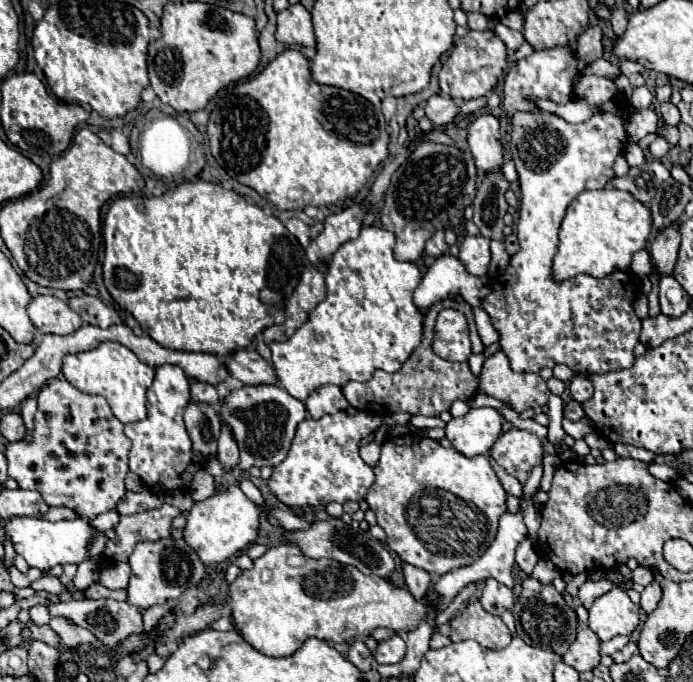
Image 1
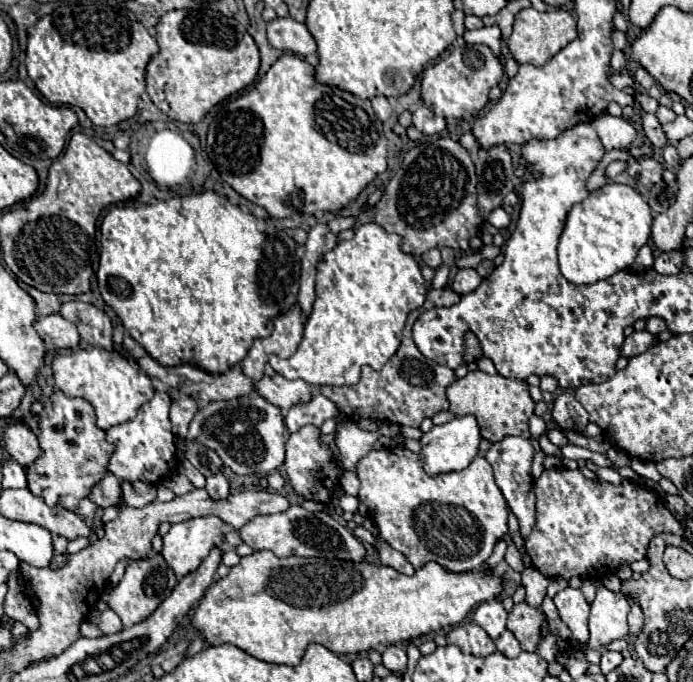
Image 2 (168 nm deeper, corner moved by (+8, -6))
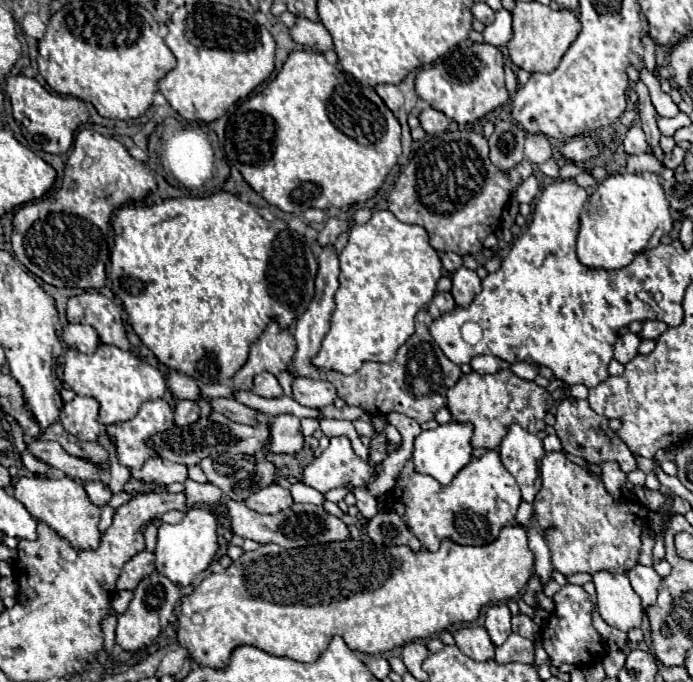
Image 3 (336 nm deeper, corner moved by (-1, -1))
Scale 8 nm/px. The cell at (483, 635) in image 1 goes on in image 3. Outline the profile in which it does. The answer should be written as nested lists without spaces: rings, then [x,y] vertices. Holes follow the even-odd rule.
[[[462,626],[456,634],[456,646],[474,660],[490,660],[494,658],[494,644],[484,626]]]

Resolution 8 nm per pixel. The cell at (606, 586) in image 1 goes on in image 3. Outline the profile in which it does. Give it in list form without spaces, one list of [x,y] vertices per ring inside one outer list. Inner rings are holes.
[[[566,584],[560,588],[558,594],[554,594],[556,612],[550,620],[550,626],[544,626],[540,632],[540,642],[546,648],[548,656],[552,658],[554,666],[560,666],[562,662],[574,664],[574,666],[586,666],[592,662],[600,662],[604,656],[604,646],[598,636],[598,632],[592,628],[592,600],[584,592],[582,586]]]

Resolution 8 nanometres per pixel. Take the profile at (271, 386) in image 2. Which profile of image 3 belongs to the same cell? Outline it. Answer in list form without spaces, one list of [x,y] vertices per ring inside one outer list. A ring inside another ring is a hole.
[[[296,376],[292,382],[292,396],[302,406],[326,408],[336,400],[336,388],[324,378],[304,378]]]

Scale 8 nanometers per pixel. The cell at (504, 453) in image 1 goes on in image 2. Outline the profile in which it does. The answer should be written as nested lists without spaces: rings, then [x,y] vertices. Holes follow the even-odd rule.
[[[505,437],[497,443],[491,445],[491,449],[485,453],[485,459],[491,463],[493,473],[495,473],[495,481],[501,489],[501,493],[507,499],[507,505],[511,507],[511,511],[515,513],[515,517],[519,519],[519,529],[521,529],[521,537],[527,539],[533,525],[535,525],[535,493],[533,493],[533,475],[531,475],[531,461],[533,461],[533,445],[529,439],[525,437]]]

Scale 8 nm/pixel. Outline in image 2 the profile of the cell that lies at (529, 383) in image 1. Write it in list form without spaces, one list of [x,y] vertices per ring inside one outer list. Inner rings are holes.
[[[471,371],[447,387],[447,399],[449,411],[455,417],[475,415],[477,425],[481,427],[481,437],[491,443],[497,443],[507,435],[519,435],[525,439],[531,437],[529,417],[535,411],[535,401],[531,399],[525,381],[515,381],[501,375],[487,375],[483,371]]]

